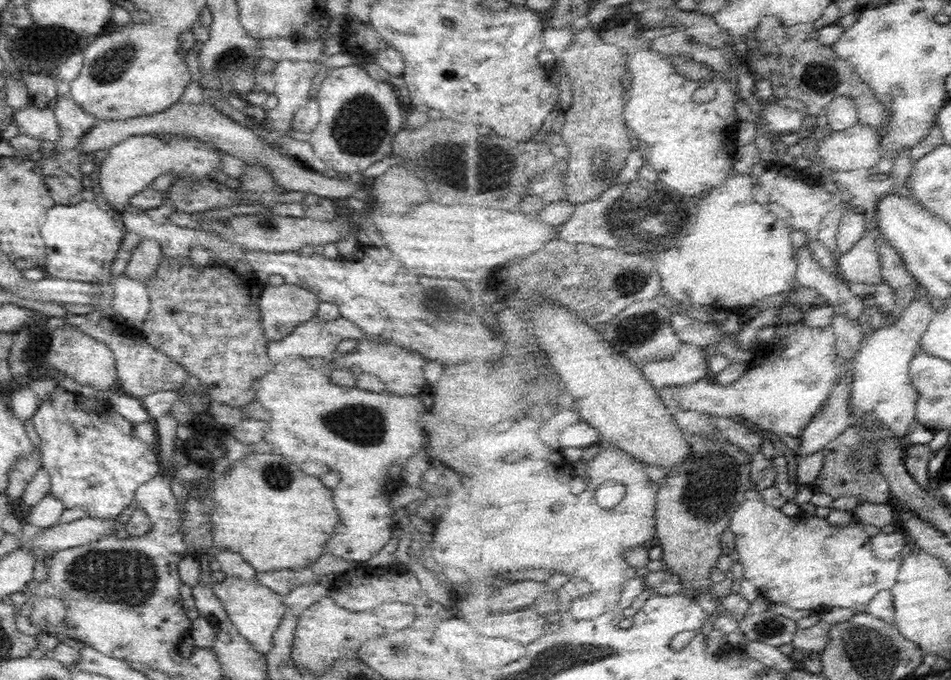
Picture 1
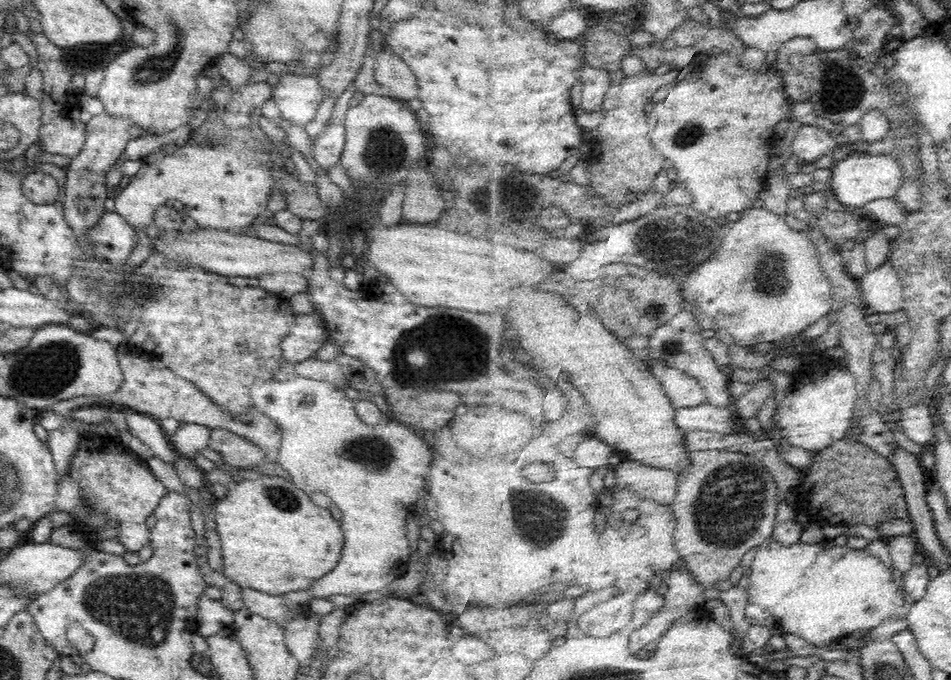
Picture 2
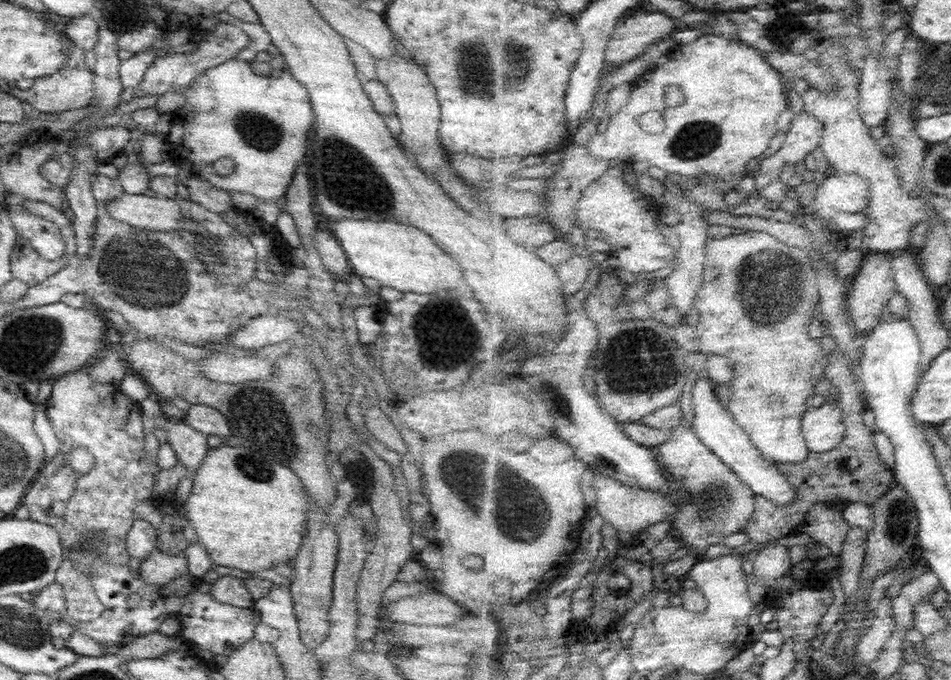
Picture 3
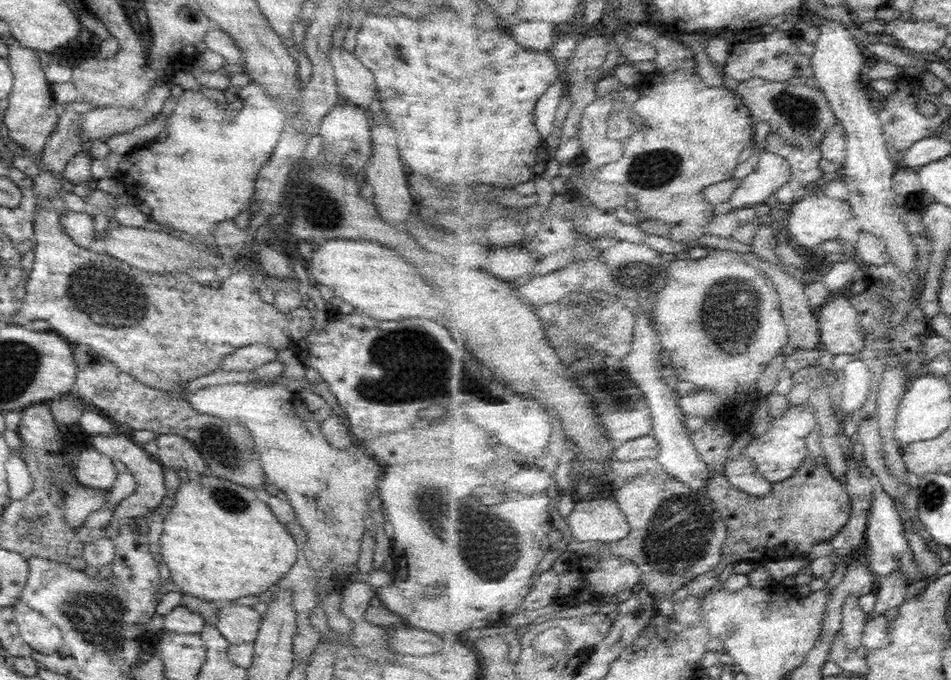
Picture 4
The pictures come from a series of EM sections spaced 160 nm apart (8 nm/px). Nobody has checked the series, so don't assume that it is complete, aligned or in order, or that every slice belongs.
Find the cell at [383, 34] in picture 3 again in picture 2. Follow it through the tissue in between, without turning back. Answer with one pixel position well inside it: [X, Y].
[391, 72]

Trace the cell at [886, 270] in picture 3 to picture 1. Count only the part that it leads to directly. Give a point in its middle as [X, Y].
[864, 264]

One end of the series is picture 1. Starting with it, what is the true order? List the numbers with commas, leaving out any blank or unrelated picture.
1, 2, 4, 3

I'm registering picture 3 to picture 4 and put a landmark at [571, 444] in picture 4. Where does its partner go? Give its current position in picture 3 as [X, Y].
[607, 416]

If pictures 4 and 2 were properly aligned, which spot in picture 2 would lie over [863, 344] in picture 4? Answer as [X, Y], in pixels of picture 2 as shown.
[907, 305]

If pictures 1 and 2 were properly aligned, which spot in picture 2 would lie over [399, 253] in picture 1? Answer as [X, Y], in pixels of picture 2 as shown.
[420, 282]

